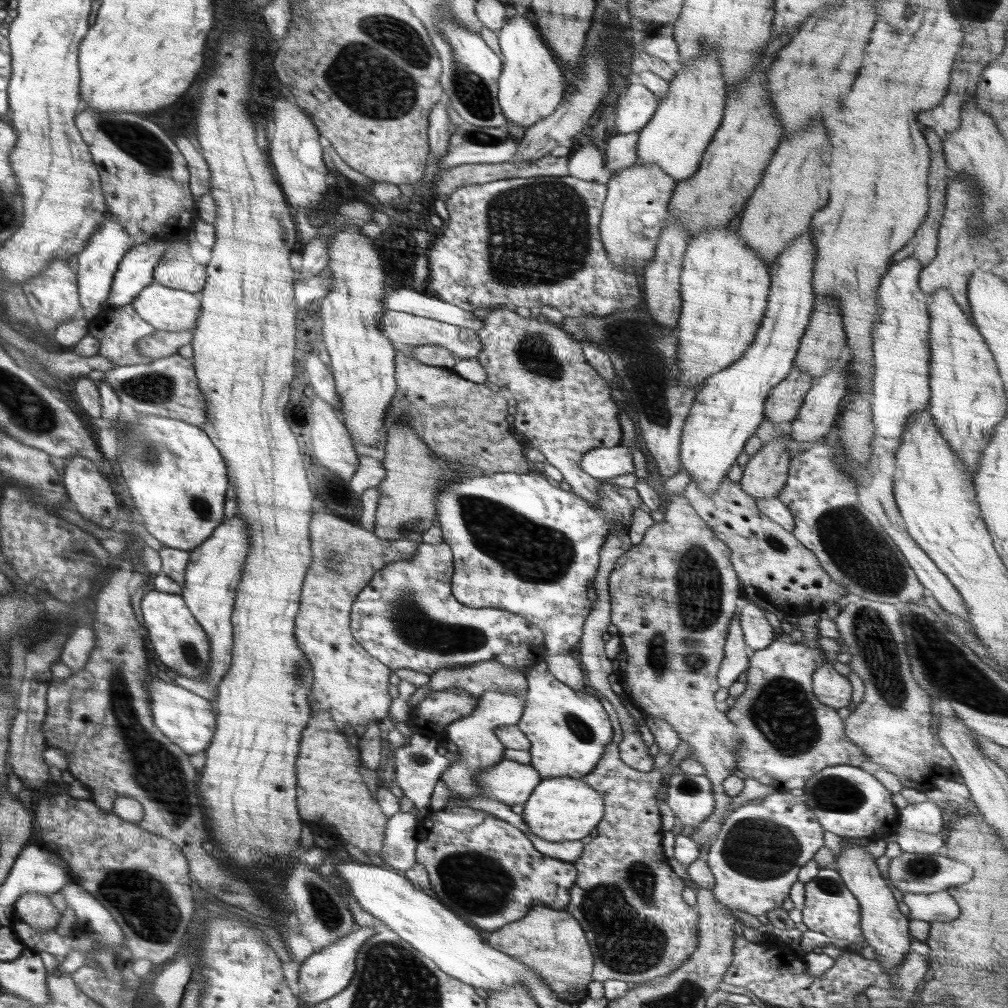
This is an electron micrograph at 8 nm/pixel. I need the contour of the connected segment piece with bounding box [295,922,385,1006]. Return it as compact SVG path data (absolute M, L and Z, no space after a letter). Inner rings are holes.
M379 922L377 927L357 926L350 931L350 934L338 939L338 941L330 943L319 951L314 951L314 954L310 955L299 968L295 992L303 1006L322 1002L342 992L350 984L356 972L356 954L358 954L358 950L370 936L374 936L383 928L385 926L382 922Z

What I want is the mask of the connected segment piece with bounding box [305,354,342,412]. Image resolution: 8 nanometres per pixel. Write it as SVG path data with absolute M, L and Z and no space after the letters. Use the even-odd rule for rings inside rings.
M309 354L305 362L305 372L309 375L312 390L316 396L329 403L335 412L340 411L342 402L336 393L336 383L329 365L322 363L315 354Z

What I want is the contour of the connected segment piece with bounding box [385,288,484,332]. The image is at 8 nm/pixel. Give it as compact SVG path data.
M412 288L385 290L385 308L390 311L408 313L446 324L470 328L476 332L484 326L484 321L472 312L462 310L454 304L442 301L432 294L416 292Z

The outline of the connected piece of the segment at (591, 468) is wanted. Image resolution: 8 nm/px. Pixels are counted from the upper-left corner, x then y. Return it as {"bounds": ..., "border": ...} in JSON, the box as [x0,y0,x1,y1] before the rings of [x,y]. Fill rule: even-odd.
{"bounds":[580,444,634,479],"border":[[[622,444],[598,447],[582,455],[580,468],[595,479],[611,479],[621,474],[634,473],[632,452]]]}

